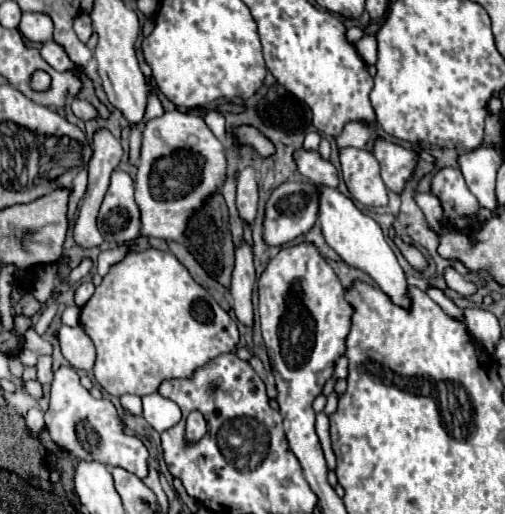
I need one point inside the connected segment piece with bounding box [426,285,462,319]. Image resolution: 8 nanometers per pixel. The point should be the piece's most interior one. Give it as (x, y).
(434, 293)

